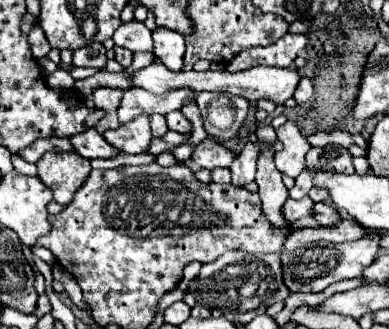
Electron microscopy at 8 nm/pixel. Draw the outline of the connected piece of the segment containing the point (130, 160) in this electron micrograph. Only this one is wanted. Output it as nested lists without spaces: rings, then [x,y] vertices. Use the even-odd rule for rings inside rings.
[[[121,152],[119,158],[115,158],[115,160],[91,160],[91,166],[93,166],[93,168],[105,170],[105,168],[119,168],[129,165],[147,165],[155,162],[155,159],[156,156],[148,152],[139,154],[127,154]]]

